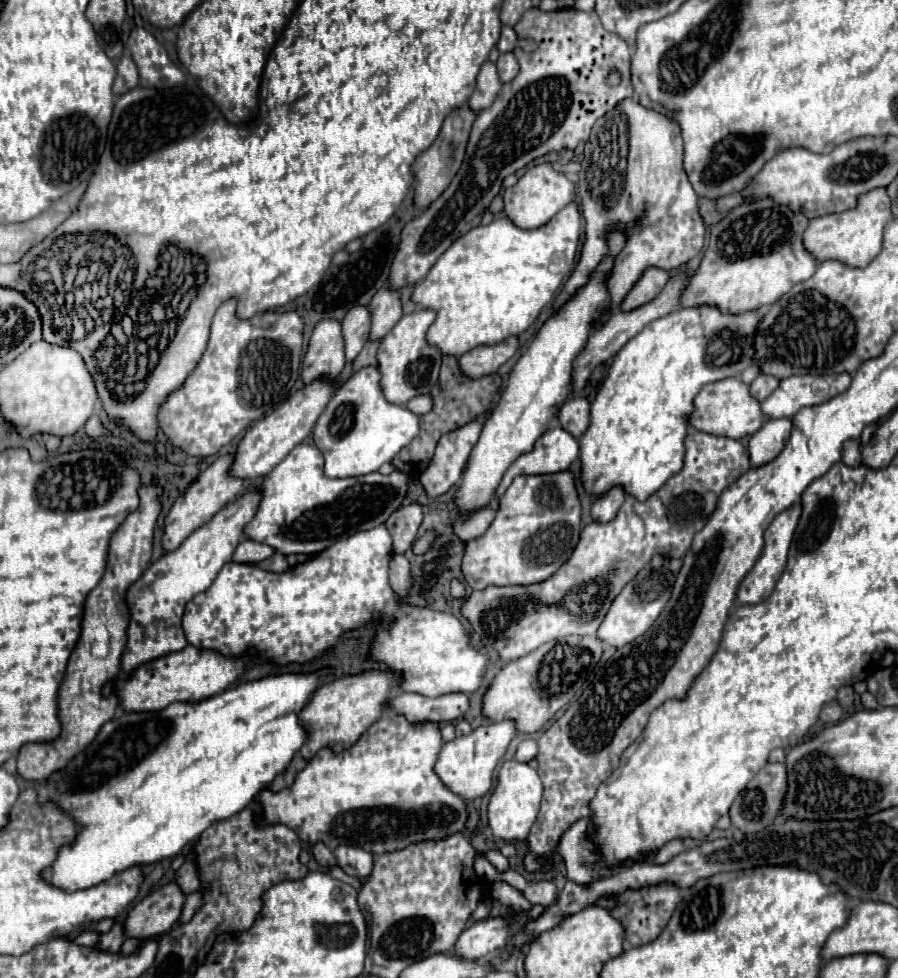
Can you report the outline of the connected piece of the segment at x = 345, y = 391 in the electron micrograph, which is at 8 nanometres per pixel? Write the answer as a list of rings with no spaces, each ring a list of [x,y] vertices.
[[[366,366],[358,372],[354,372],[352,378],[348,378],[340,386],[340,390],[334,394],[334,398],[330,400],[324,414],[318,418],[318,422],[314,426],[314,444],[324,454],[324,460],[326,460],[324,472],[326,472],[326,476],[330,476],[330,478],[348,478],[348,476],[364,476],[364,474],[376,472],[382,464],[390,462],[404,446],[408,446],[412,442],[412,438],[418,436],[420,418],[414,412],[410,412],[406,406],[388,402],[382,394],[380,378],[382,378],[382,374],[380,374],[378,366]]]

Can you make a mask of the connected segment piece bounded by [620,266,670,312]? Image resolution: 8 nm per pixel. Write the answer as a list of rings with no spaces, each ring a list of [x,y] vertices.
[[[654,266],[646,268],[646,270],[642,272],[640,280],[638,280],[638,282],[632,286],[632,290],[626,294],[626,298],[624,298],[624,302],[620,304],[620,308],[622,308],[624,312],[630,312],[632,308],[638,308],[638,306],[642,306],[642,304],[654,300],[654,298],[662,292],[662,288],[664,288],[664,284],[668,282],[668,278],[670,278],[670,274],[668,274],[666,270],[662,270],[662,268],[654,268]]]

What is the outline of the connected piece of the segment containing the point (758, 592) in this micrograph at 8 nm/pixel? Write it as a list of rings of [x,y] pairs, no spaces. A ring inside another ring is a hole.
[[[794,504],[794,506],[790,506],[788,510],[780,512],[780,514],[772,520],[772,524],[768,526],[768,530],[766,530],[766,534],[764,534],[764,540],[766,540],[764,552],[762,552],[762,556],[758,558],[758,562],[754,564],[754,568],[748,572],[748,576],[742,580],[742,584],[740,584],[740,588],[738,588],[736,604],[758,604],[758,602],[766,600],[766,598],[772,594],[772,588],[776,586],[778,578],[782,576],[782,570],[786,568],[786,556],[788,556],[788,548],[790,548],[790,542],[792,542],[792,536],[794,536],[798,518],[800,518],[800,504]]]

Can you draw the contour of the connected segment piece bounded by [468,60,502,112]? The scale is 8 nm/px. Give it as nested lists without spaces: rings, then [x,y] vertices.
[[[486,60],[478,72],[478,78],[476,78],[476,88],[468,100],[470,108],[474,112],[480,112],[484,108],[488,108],[492,104],[492,100],[496,98],[496,94],[500,92],[502,88],[502,82],[500,82],[500,76],[498,76],[498,70],[496,70],[496,64]]]

